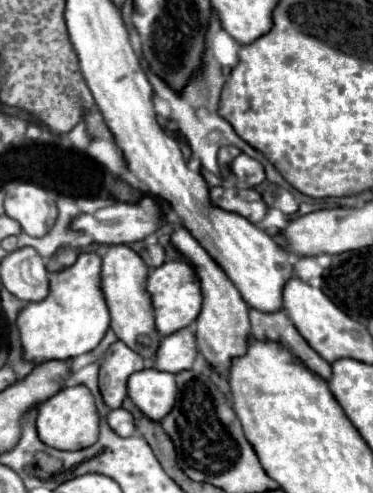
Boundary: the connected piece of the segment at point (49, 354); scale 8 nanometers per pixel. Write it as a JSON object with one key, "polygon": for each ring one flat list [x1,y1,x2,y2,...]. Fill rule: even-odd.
{"polygon":[[93,252,81,254,69,268,49,274,49,294,39,302,27,302,17,316,23,358,33,364,49,360,71,360,91,352,109,328,109,310,99,286,101,258]]}

